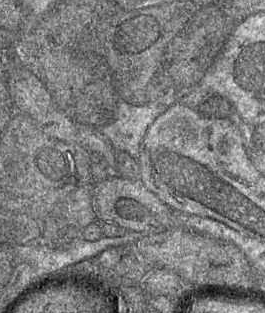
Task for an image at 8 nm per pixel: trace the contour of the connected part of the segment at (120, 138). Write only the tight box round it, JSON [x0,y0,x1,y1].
[100,100,168,161]

